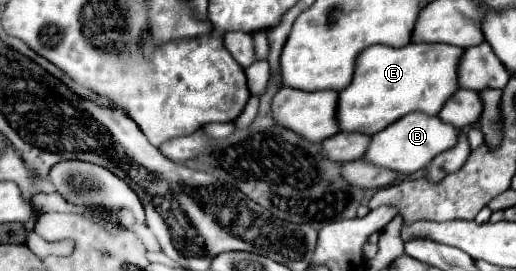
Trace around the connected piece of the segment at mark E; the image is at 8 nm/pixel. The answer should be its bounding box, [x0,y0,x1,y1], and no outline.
[337,43,465,135]

